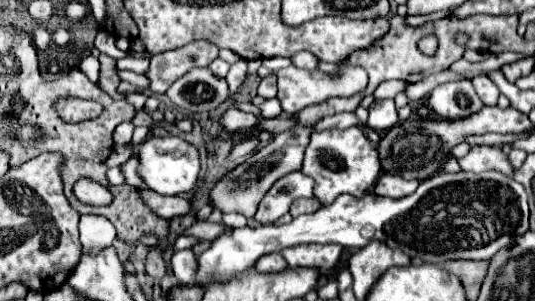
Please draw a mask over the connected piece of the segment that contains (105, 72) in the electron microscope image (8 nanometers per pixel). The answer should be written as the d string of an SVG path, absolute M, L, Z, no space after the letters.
M102 62L100 68L100 86L104 92L108 92L110 96L118 96L116 88L120 84L120 76L116 74L116 62Z

